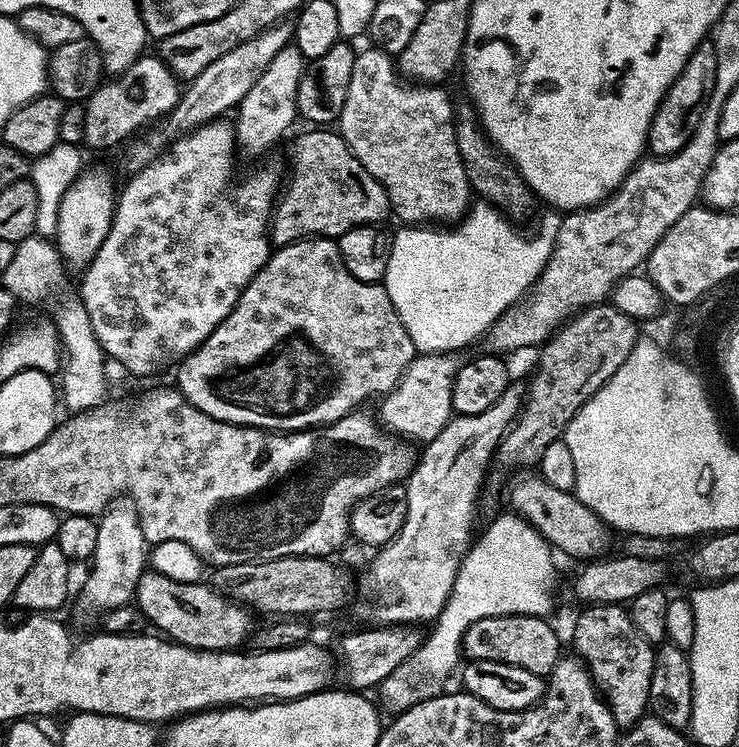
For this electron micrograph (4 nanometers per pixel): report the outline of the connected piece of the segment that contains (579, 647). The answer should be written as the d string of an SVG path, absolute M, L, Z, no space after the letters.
M598 604L585 607L583 611L576 620L576 633L572 636L576 643L575 655L583 660L600 695L608 701L608 708L614 714L618 727L621 730L633 728L650 712L648 699L656 648L646 638L642 638L627 607Z

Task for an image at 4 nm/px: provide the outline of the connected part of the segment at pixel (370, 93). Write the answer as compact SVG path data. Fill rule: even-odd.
M361 51L356 58L354 78L346 105L338 121L338 131L358 162L370 171L390 198L393 215L408 226L426 226L438 222L458 222L467 215L474 193L466 174L465 163L458 151L456 108L452 106L444 88L435 85L417 85L409 82L398 71L398 64L387 52Z

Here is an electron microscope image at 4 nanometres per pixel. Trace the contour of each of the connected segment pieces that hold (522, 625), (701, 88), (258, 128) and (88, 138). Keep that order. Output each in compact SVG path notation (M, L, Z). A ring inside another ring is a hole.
M495 616L482 618L470 626L464 639L463 655L469 661L502 662L506 666L518 666L518 670L530 670L530 674L551 677L562 658L560 636L548 625L543 616Z
M705 42L700 49L690 58L688 65L682 70L672 88L664 95L656 117L650 126L648 135L648 148L651 155L656 158L673 156L686 148L692 141L696 127L700 125L700 117L704 114L704 107L718 82L718 54L715 43Z
M288 45L274 58L266 73L255 84L253 90L239 106L235 121L236 139L239 149L258 156L272 149L289 132L299 117L297 106L298 86L306 71L304 56L295 45Z
M159 55L141 56L137 64L126 70L126 74L101 84L100 89L87 100L82 112L83 147L104 152L107 148L118 147L119 144L127 145L137 134L151 129L156 124L155 120L160 122L169 117L179 106L181 95L181 81L176 79L171 68Z

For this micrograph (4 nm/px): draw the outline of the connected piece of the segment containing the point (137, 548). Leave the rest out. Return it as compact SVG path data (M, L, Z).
M117 497L99 521L98 549L92 559L90 578L85 582L80 594L82 606L90 612L109 612L127 607L136 597L138 582L148 570L148 543L142 534L141 520L137 506L131 497Z

